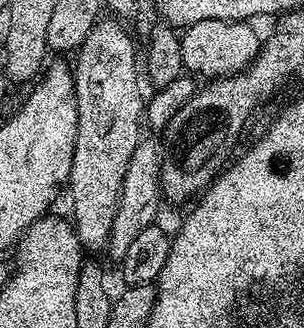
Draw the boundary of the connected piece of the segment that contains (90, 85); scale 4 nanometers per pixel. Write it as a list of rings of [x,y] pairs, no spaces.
[[[102,17],[75,54],[73,91],[77,97],[77,135],[67,194],[69,190],[69,198],[73,201],[71,225],[86,251],[104,251],[109,245],[123,176],[127,176],[131,152],[135,152],[142,137],[139,50],[137,54],[132,36],[120,25],[116,17]]]

